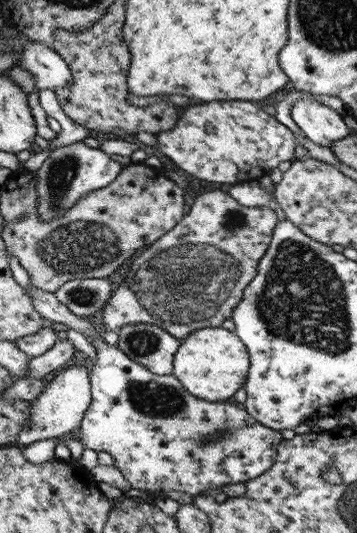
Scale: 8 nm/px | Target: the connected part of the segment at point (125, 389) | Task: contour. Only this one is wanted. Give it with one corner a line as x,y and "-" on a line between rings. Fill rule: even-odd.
32,283
25,289
22,288
22,291
30,297
34,311
46,319
46,323
66,324
69,329
82,333
96,350
96,360
89,372
91,402
80,421
78,441
86,449
108,453
112,457
113,466
132,488
142,489
150,493
152,498
166,496
167,491
205,495
228,483
245,483
254,479
275,462
277,444
282,440
280,432
263,427
234,404
208,402
186,393
172,373
156,375
128,359
116,346
106,345
102,341
101,332
96,328
93,319
80,319
72,315
53,294
34,288

